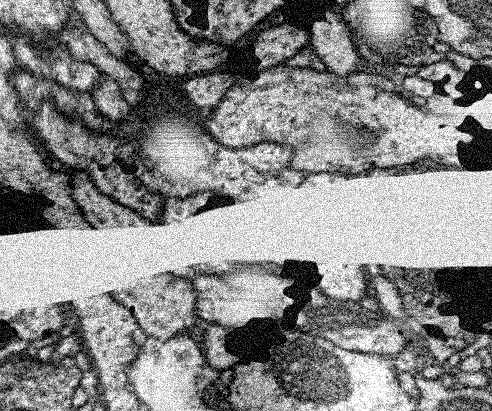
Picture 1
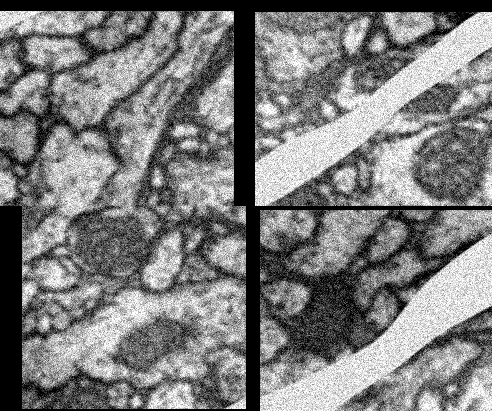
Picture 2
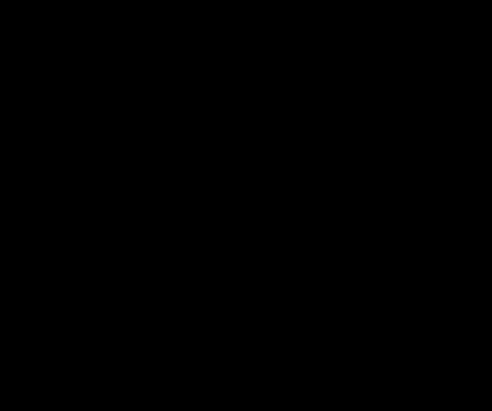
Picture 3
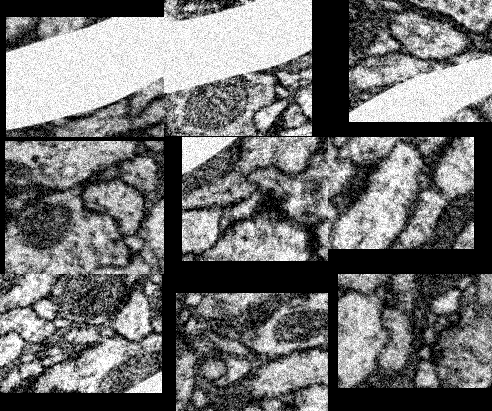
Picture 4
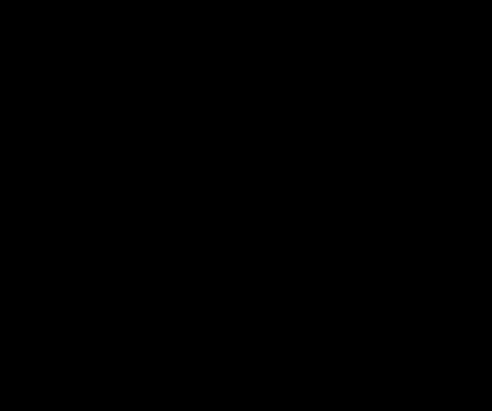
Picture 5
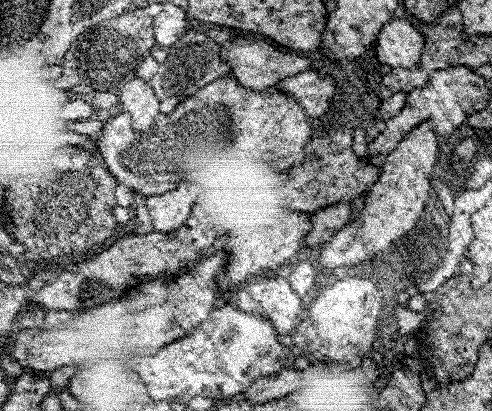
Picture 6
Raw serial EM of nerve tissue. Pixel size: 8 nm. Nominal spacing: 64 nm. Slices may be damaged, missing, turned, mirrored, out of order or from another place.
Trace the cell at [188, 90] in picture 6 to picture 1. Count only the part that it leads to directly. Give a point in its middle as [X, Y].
[304, 58]

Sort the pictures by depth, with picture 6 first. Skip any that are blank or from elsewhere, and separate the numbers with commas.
6, 4, 2, 1

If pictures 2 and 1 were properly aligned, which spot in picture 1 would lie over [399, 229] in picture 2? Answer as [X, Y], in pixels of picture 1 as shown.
[84, 1]

